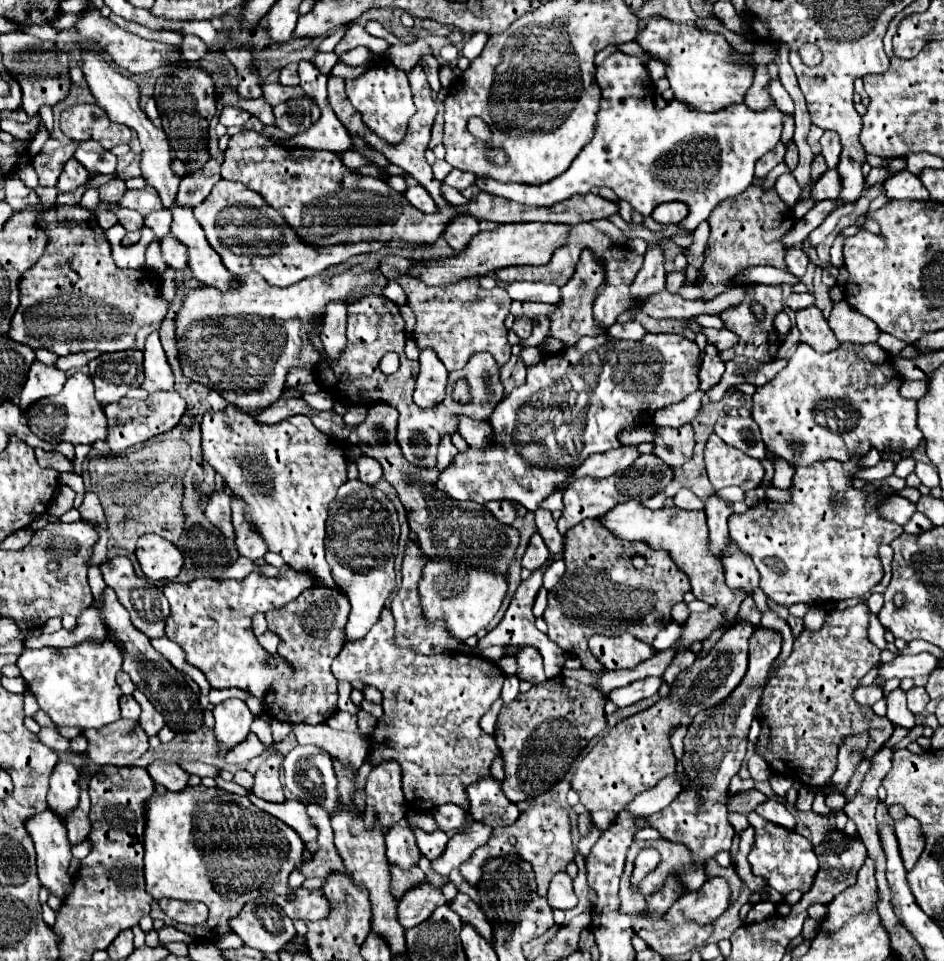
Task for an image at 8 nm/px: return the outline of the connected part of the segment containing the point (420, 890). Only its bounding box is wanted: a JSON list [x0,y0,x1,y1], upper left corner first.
[398,882,444,930]

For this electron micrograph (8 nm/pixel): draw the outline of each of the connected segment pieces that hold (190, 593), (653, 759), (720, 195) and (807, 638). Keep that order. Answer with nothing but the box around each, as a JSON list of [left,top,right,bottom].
[[164,568,312,700],[572,620,754,814],[476,52,784,234],[756,604,894,788]]

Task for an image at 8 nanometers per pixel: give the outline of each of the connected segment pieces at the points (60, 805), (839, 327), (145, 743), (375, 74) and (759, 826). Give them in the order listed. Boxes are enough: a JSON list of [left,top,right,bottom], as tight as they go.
[[48,764,80,820],[828,302,880,344],[84,718,150,766],[346,58,416,144],[748,814,818,894]]

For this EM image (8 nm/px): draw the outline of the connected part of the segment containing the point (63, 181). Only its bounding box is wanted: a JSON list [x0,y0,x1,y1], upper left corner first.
[56,158,88,192]

